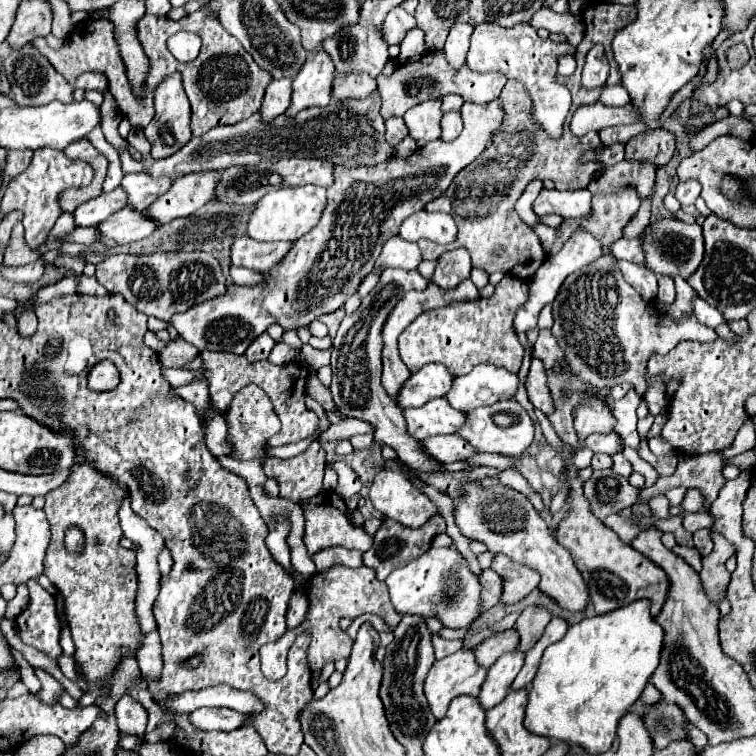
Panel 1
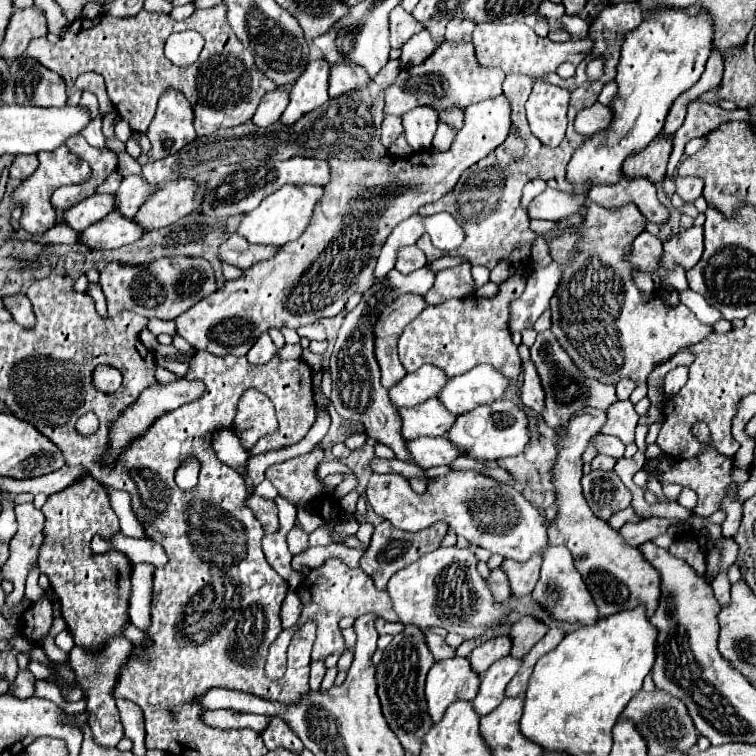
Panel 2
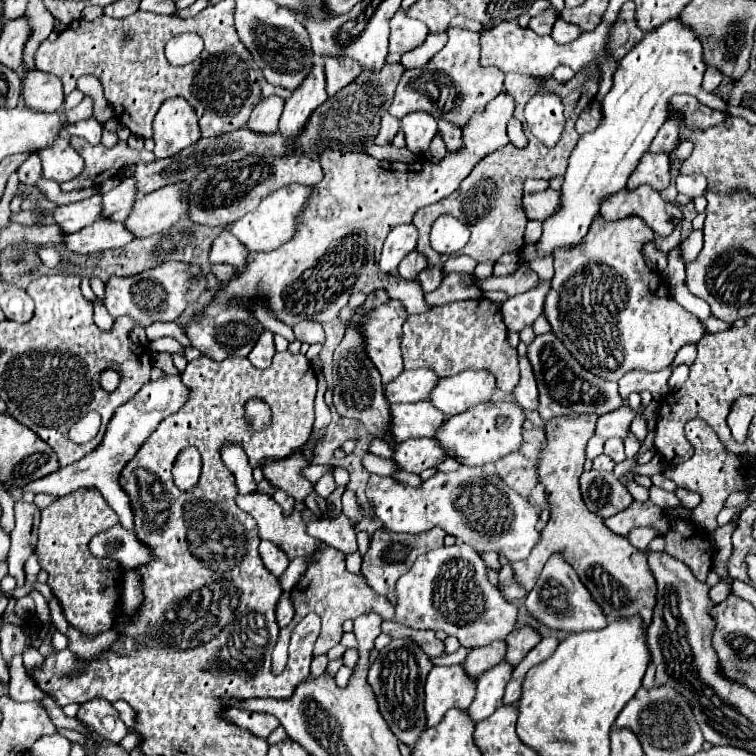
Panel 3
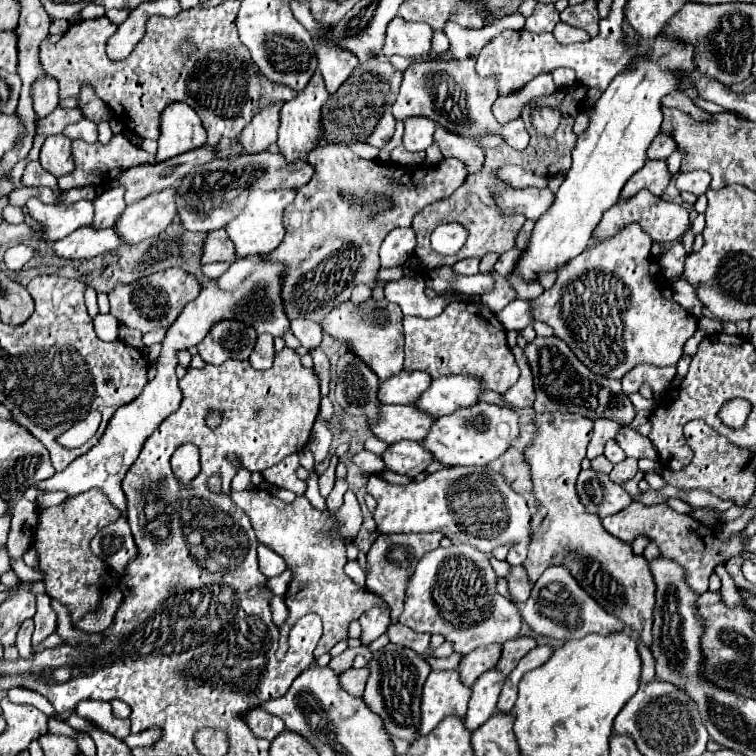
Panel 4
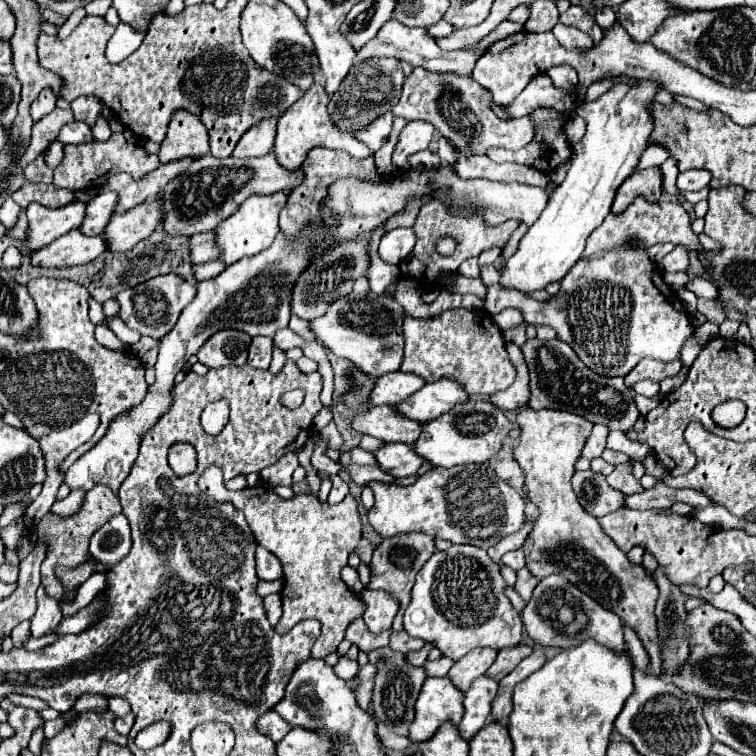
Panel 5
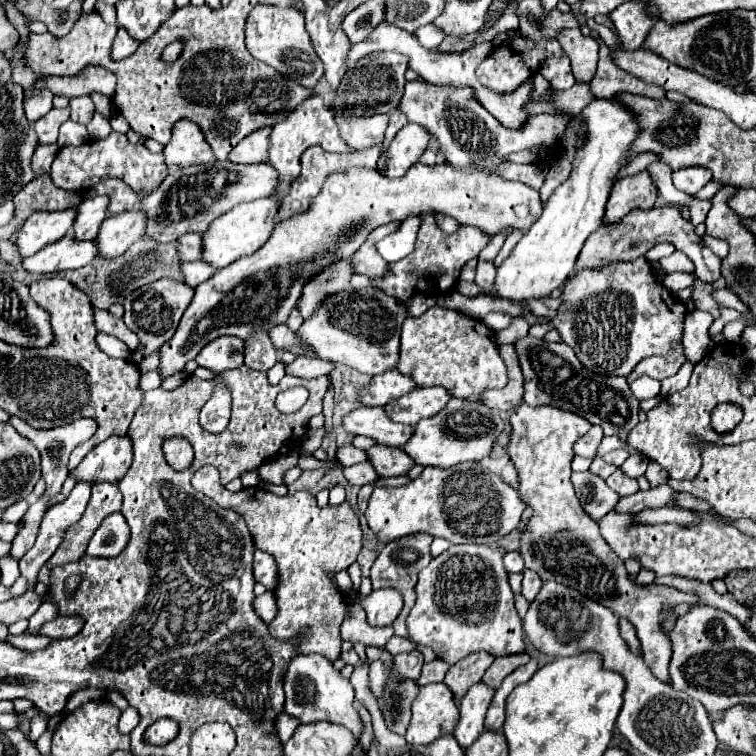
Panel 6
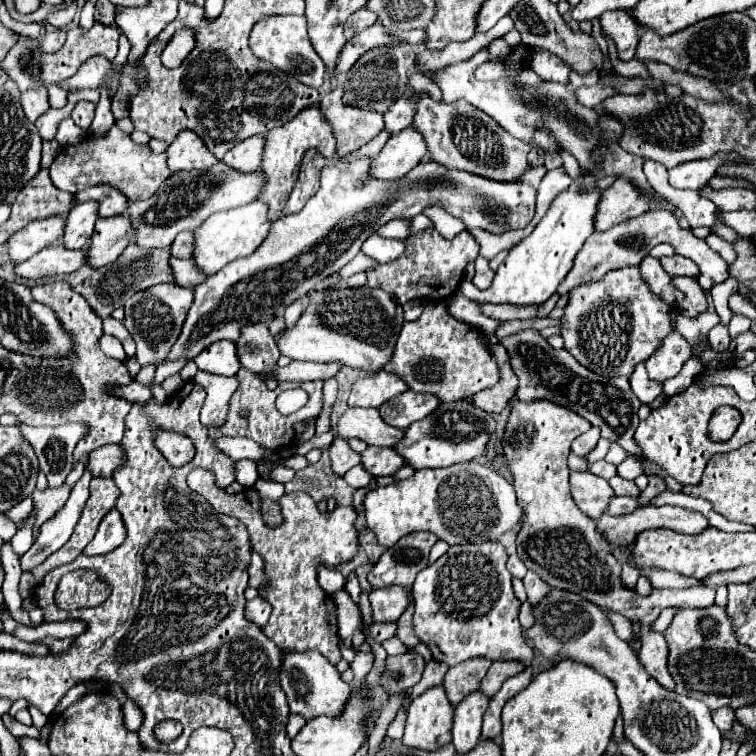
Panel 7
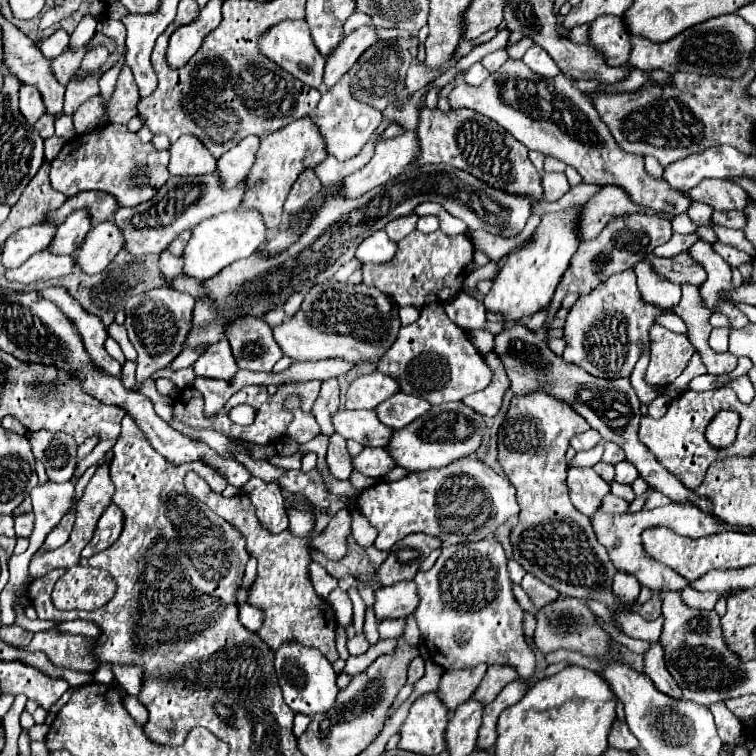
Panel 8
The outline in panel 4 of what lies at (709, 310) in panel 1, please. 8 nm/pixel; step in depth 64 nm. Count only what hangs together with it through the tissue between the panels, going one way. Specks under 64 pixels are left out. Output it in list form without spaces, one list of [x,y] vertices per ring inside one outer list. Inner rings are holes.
[[[678,280],[674,286],[672,286],[672,292],[674,292],[674,300],[686,308],[688,312],[692,312],[696,318],[702,316],[702,302],[696,300],[696,294],[694,294],[694,288],[686,282],[686,280]]]

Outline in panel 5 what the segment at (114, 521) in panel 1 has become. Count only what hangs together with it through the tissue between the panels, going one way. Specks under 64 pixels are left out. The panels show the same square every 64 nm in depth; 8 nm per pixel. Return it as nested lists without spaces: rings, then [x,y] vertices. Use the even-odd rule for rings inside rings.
[[[94,486],[91,490],[88,490],[86,494],[86,500],[80,508],[80,512],[76,512],[76,516],[68,518],[68,520],[56,520],[56,516],[48,514],[44,516],[44,520],[40,520],[38,524],[38,534],[40,538],[46,538],[48,540],[48,556],[42,564],[42,586],[46,588],[48,596],[60,600],[62,596],[62,584],[58,584],[56,580],[56,574],[54,574],[54,566],[72,566],[72,564],[82,564],[84,560],[90,560],[90,554],[88,554],[88,542],[92,538],[92,534],[102,526],[106,524],[112,516],[120,514],[122,508],[118,508],[120,504],[114,502],[114,494],[110,488],[106,486]]]

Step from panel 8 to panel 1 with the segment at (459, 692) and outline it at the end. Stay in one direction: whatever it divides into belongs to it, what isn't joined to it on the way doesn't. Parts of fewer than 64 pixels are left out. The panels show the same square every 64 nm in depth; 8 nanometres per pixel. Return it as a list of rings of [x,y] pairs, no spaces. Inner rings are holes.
[[[506,630],[506,632],[502,632],[502,634],[494,634],[494,636],[486,638],[486,640],[474,650],[474,656],[476,656],[478,666],[490,668],[502,654],[516,650],[516,646],[518,646],[516,630]]]

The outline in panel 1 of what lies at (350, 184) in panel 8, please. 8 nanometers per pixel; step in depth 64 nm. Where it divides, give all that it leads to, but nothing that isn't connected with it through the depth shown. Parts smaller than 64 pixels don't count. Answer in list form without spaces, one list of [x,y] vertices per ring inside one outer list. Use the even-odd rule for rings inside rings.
[[[426,100],[404,114],[410,138],[416,140],[418,148],[422,148],[430,140],[440,138],[440,120],[442,120],[440,104],[442,104],[440,100]]]

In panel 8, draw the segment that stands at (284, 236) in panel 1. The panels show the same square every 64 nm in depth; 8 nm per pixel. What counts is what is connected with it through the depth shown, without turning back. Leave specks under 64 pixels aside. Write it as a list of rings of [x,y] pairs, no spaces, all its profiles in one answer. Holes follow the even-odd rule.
[[[238,210],[224,212],[220,216],[214,216],[212,220],[204,220],[192,230],[190,244],[186,244],[182,254],[182,260],[184,260],[182,272],[190,278],[204,282],[216,276],[220,270],[224,270],[232,262],[254,254],[264,244],[264,240],[266,240],[266,228],[258,212],[238,212]]]

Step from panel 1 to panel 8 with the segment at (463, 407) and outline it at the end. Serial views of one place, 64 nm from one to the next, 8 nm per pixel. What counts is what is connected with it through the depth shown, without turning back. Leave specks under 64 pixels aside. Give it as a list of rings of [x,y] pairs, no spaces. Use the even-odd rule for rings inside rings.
[[[398,392],[392,398],[378,404],[374,408],[374,412],[382,424],[386,424],[392,430],[398,430],[398,428],[404,428],[406,424],[414,422],[416,418],[420,418],[428,408],[430,408],[430,404],[424,398],[416,398],[416,396]]]

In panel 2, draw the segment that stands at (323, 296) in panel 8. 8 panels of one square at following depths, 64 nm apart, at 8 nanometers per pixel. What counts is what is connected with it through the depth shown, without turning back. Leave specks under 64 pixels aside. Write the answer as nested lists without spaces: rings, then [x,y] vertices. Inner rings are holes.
[[[402,294],[390,306],[386,306],[386,310],[380,312],[372,332],[374,332],[374,354],[382,370],[384,388],[392,388],[396,380],[404,378],[406,370],[400,364],[396,344],[408,322],[412,322],[424,308],[426,302],[422,296]]]

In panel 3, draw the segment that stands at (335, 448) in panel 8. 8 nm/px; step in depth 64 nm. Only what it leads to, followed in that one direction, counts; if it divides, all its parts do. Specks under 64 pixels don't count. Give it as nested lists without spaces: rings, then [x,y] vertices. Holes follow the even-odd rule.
[[[366,454],[362,458],[362,466],[370,472],[370,474],[378,474],[378,476],[392,476],[394,472],[398,472],[398,468],[392,468],[392,460],[386,458],[378,458],[374,454]]]

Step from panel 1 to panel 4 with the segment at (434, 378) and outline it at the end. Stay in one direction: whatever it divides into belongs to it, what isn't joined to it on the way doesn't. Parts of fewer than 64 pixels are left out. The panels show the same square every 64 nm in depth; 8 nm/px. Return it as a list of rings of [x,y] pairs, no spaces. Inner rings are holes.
[[[402,370],[388,380],[380,382],[378,402],[380,404],[412,404],[420,392],[424,392],[430,384],[430,376],[424,372],[408,372]]]

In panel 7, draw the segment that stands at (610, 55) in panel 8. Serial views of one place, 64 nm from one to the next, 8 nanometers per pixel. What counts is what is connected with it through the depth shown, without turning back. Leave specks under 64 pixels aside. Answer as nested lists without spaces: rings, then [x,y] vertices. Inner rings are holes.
[[[604,12],[604,16],[600,16],[600,32],[604,38],[614,40],[620,60],[626,62],[634,58],[642,28],[636,28],[630,12]]]

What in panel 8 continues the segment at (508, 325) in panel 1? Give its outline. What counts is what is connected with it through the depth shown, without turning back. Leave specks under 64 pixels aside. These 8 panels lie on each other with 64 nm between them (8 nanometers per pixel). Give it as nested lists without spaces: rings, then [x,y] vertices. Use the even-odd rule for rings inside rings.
[[[430,304],[414,324],[400,328],[396,342],[380,358],[378,370],[398,380],[400,392],[426,398],[430,404],[462,400],[472,392],[484,390],[492,380],[492,370],[484,364],[468,334],[446,316],[442,304]]]

